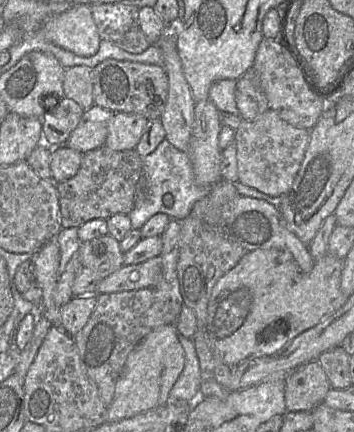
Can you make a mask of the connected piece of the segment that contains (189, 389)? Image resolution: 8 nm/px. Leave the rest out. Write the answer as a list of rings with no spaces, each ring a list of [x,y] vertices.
[[[177,332],[177,338],[184,351],[184,368],[172,386],[169,400],[190,402],[200,389],[201,371],[192,339]]]

